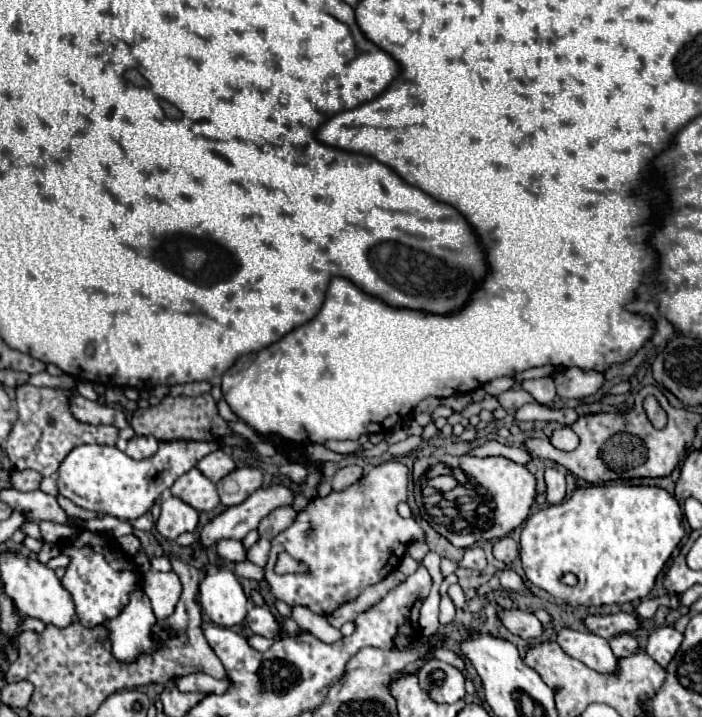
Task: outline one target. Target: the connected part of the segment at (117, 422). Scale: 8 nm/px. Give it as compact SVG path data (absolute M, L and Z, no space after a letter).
M80 394L72 396L70 400L70 410L72 414L80 420L80 422L86 422L86 424L108 424L108 426L116 426L118 432L120 432L120 438L124 440L132 440L136 434L130 426L130 422L126 420L124 412L118 410L118 408L112 408L108 404L100 404L100 402L90 402L86 398L82 398Z

